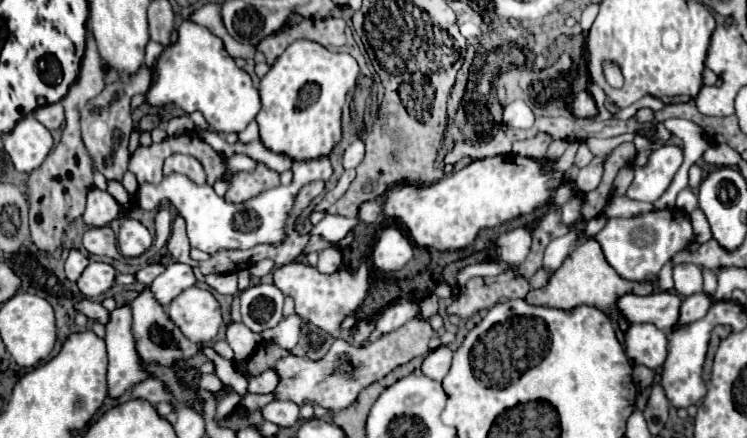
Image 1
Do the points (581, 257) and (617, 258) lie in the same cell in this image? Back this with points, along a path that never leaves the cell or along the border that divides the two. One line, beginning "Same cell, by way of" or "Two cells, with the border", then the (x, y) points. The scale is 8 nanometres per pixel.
Two cells, with the border (583, 241), (595, 240), (598, 242), (606, 262), (624, 280), (641, 283), (651, 282), (657, 288)

